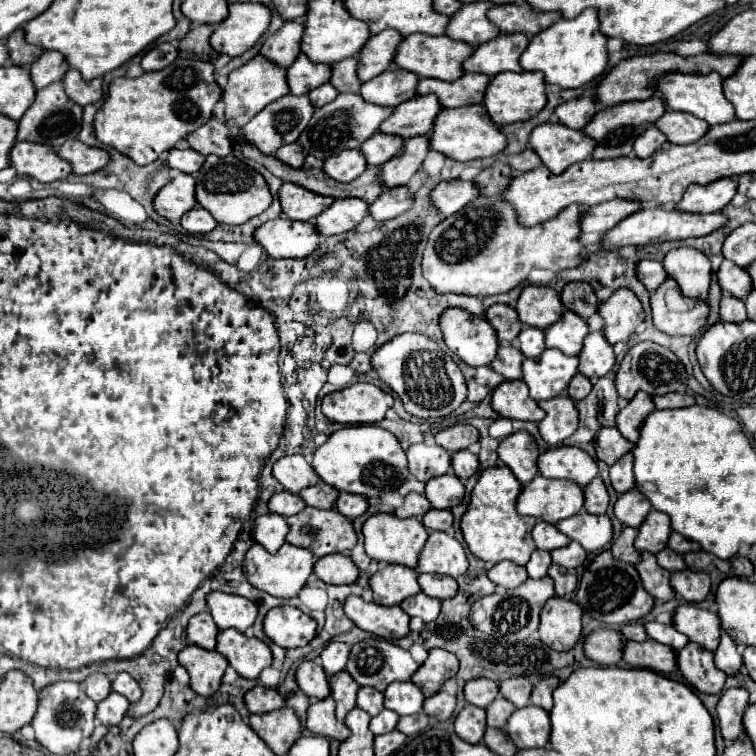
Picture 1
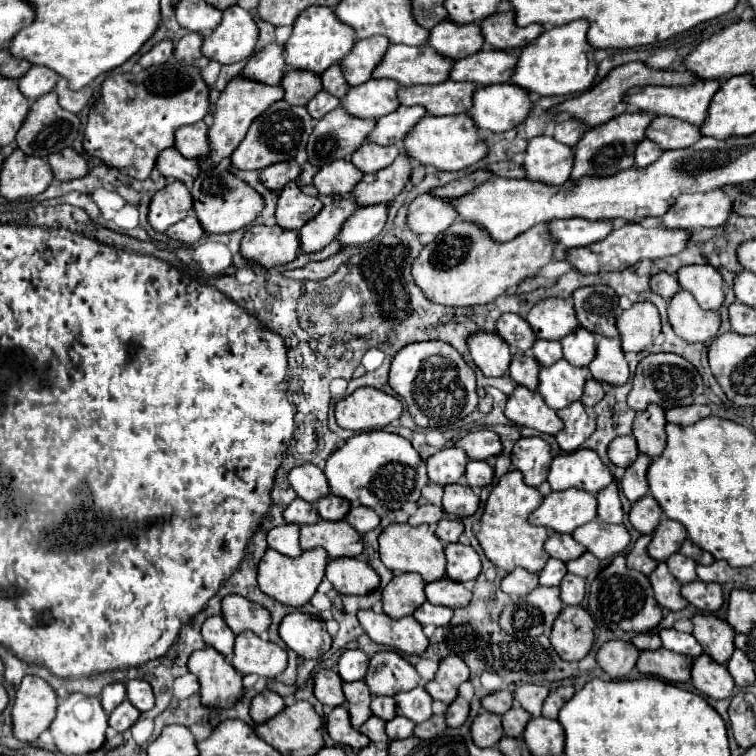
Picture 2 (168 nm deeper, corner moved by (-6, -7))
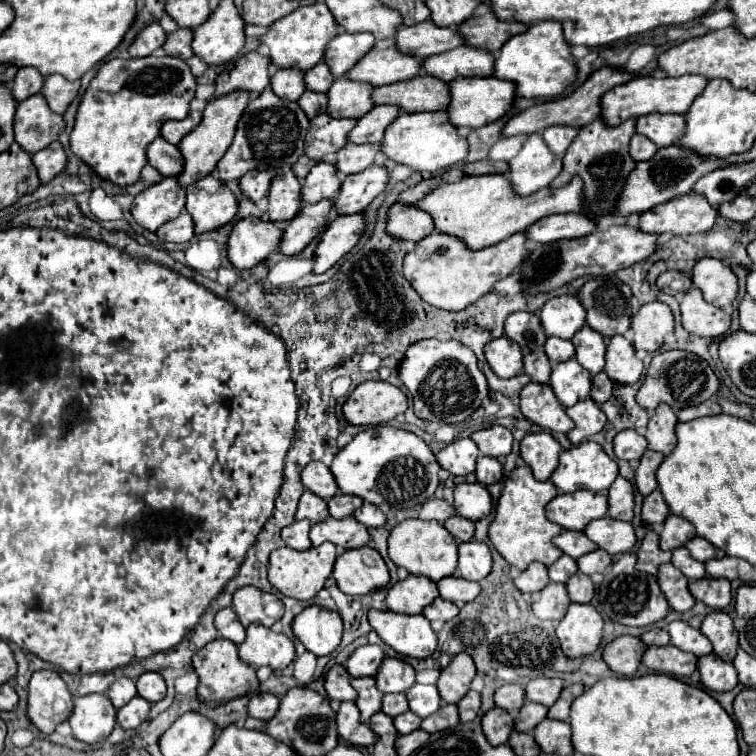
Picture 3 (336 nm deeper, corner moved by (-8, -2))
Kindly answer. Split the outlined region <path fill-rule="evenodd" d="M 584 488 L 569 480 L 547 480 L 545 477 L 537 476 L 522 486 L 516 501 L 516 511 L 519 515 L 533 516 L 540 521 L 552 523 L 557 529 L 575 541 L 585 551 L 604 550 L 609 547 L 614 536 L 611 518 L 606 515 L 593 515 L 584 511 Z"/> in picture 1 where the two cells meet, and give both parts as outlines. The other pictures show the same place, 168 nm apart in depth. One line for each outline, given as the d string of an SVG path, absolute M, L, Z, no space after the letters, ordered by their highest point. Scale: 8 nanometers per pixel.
M537 476L522 486L516 501L519 515L533 516L556 525L584 508L584 488L569 480L547 480Z
M584 509L572 517L559 521L556 527L588 553L609 547L614 536L613 524L608 515L596 516Z

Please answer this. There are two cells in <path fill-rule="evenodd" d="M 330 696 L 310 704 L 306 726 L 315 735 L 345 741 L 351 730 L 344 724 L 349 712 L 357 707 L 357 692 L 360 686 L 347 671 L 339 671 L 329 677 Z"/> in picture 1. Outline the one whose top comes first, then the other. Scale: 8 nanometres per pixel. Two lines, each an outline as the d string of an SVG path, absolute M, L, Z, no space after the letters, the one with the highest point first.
M339 671L329 677L330 696L336 701L336 718L344 722L346 716L357 707L357 692L360 686L347 671Z
M332 696L320 699L310 704L307 711L306 726L315 735L345 741L351 735L351 730L344 722L336 718L336 701Z

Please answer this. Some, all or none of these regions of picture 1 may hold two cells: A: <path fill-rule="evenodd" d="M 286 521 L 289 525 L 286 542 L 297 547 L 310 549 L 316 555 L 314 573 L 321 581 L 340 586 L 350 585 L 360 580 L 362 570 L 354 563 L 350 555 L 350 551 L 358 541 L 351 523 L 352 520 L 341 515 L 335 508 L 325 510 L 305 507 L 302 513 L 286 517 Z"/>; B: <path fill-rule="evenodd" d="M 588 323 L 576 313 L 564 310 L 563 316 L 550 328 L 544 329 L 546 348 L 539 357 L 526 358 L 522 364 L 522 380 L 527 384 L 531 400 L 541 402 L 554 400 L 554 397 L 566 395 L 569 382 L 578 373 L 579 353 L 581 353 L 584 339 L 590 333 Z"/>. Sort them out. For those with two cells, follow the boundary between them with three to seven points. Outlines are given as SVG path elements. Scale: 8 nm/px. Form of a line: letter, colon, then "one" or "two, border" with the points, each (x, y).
A: two, border (349, 554), (334, 552), (324, 554), (317, 559)
B: two, border (546, 348), (553, 347), (565, 354), (577, 356)

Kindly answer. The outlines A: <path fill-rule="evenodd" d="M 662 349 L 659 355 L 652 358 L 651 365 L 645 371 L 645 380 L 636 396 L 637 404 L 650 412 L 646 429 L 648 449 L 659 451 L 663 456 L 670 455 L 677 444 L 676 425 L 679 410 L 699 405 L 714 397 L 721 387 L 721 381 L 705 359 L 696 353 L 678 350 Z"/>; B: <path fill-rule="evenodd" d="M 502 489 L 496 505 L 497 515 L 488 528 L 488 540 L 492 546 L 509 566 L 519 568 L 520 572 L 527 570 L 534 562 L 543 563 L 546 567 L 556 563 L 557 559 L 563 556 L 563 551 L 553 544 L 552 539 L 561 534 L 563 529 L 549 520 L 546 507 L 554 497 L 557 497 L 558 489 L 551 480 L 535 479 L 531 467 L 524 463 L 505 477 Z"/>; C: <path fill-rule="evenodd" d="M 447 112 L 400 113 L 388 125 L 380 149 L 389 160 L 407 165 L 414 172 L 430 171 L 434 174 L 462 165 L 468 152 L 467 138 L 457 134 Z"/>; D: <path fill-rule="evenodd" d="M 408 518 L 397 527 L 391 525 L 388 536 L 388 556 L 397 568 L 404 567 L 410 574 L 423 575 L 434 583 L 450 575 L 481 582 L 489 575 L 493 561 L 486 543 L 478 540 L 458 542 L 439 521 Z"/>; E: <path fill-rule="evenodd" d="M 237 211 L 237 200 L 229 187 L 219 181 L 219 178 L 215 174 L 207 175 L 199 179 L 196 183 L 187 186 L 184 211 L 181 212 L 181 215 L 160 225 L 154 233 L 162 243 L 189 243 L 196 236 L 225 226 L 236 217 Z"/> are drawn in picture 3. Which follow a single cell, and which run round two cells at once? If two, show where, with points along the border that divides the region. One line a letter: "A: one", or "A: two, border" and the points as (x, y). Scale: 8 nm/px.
A: two, border (650, 412), (661, 402), (667, 404), (675, 412)
B: one
C: one
D: two, border (458, 542), (457, 558), (456, 574)
E: two, border (184, 210), (192, 220), (193, 230), (196, 235)

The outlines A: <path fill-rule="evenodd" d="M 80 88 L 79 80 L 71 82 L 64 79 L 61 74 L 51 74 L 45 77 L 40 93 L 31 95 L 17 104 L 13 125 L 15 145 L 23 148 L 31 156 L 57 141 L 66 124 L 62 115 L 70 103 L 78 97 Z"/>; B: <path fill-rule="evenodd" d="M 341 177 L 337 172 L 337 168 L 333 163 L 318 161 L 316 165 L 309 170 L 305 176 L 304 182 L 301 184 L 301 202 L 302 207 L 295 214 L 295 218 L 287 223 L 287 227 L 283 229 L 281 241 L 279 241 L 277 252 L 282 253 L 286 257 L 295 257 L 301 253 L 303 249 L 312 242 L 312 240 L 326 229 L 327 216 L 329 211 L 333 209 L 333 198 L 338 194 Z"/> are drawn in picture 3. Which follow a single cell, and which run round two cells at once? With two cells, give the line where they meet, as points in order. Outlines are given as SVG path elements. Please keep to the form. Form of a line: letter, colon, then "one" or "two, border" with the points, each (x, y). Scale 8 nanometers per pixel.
A: two, border (39, 93), (46, 100), (46, 104), (56, 114), (61, 116)
B: two, border (332, 200), (323, 198), (302, 206)

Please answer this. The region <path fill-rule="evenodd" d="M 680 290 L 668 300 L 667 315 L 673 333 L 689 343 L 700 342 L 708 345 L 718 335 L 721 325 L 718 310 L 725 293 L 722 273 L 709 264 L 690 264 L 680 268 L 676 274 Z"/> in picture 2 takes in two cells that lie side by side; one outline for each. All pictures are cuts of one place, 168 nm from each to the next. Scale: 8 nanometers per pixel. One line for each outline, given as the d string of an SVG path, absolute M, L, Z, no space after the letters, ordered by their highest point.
M690 264L676 274L679 287L695 298L702 310L718 311L725 293L722 273L709 264Z
M682 289L668 300L668 304L669 324L677 337L704 345L717 337L721 325L718 311L702 310L693 295Z

